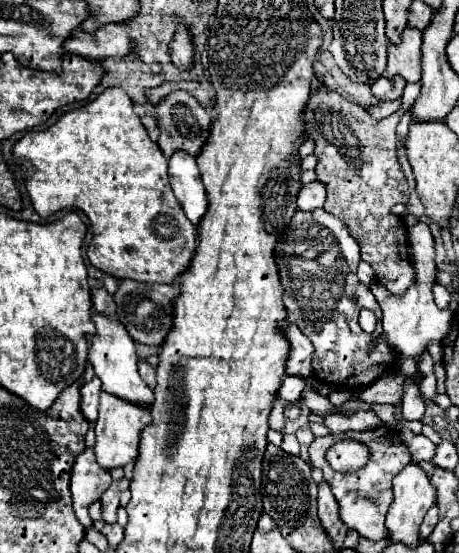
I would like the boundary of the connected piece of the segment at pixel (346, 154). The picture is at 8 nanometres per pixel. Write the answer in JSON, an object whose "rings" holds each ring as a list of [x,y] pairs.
{"rings":[[[316,90],[316,94],[310,98],[310,110],[306,110],[306,138],[312,138],[316,142],[314,154],[318,156],[316,174],[318,180],[326,184],[328,198],[324,204],[324,210],[332,216],[340,218],[356,238],[360,246],[362,260],[368,262],[378,282],[394,296],[402,296],[414,282],[416,282],[416,270],[408,256],[408,240],[406,240],[406,226],[404,220],[396,214],[392,214],[392,206],[398,202],[408,202],[408,182],[400,168],[400,162],[396,158],[396,124],[400,116],[392,114],[384,120],[376,120],[370,116],[370,112],[346,98],[342,98],[334,90]]]}

